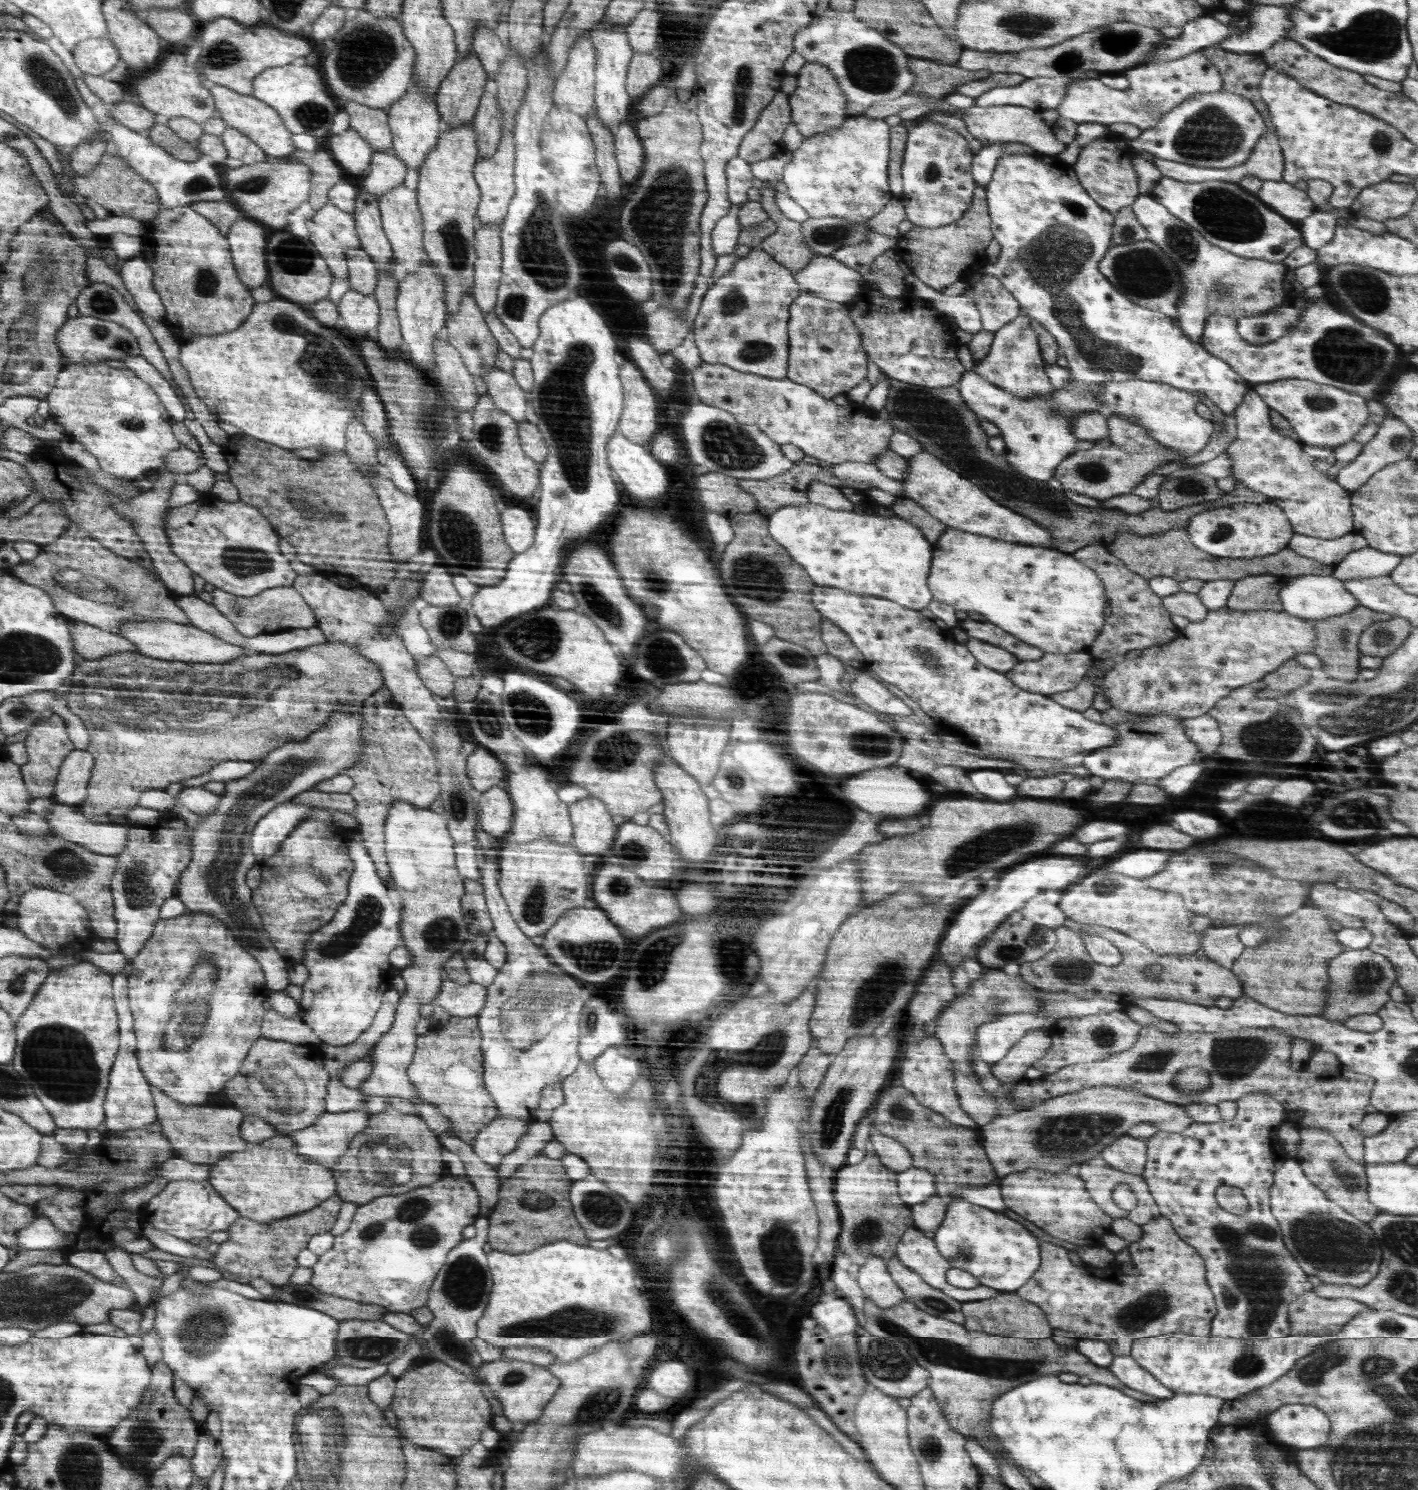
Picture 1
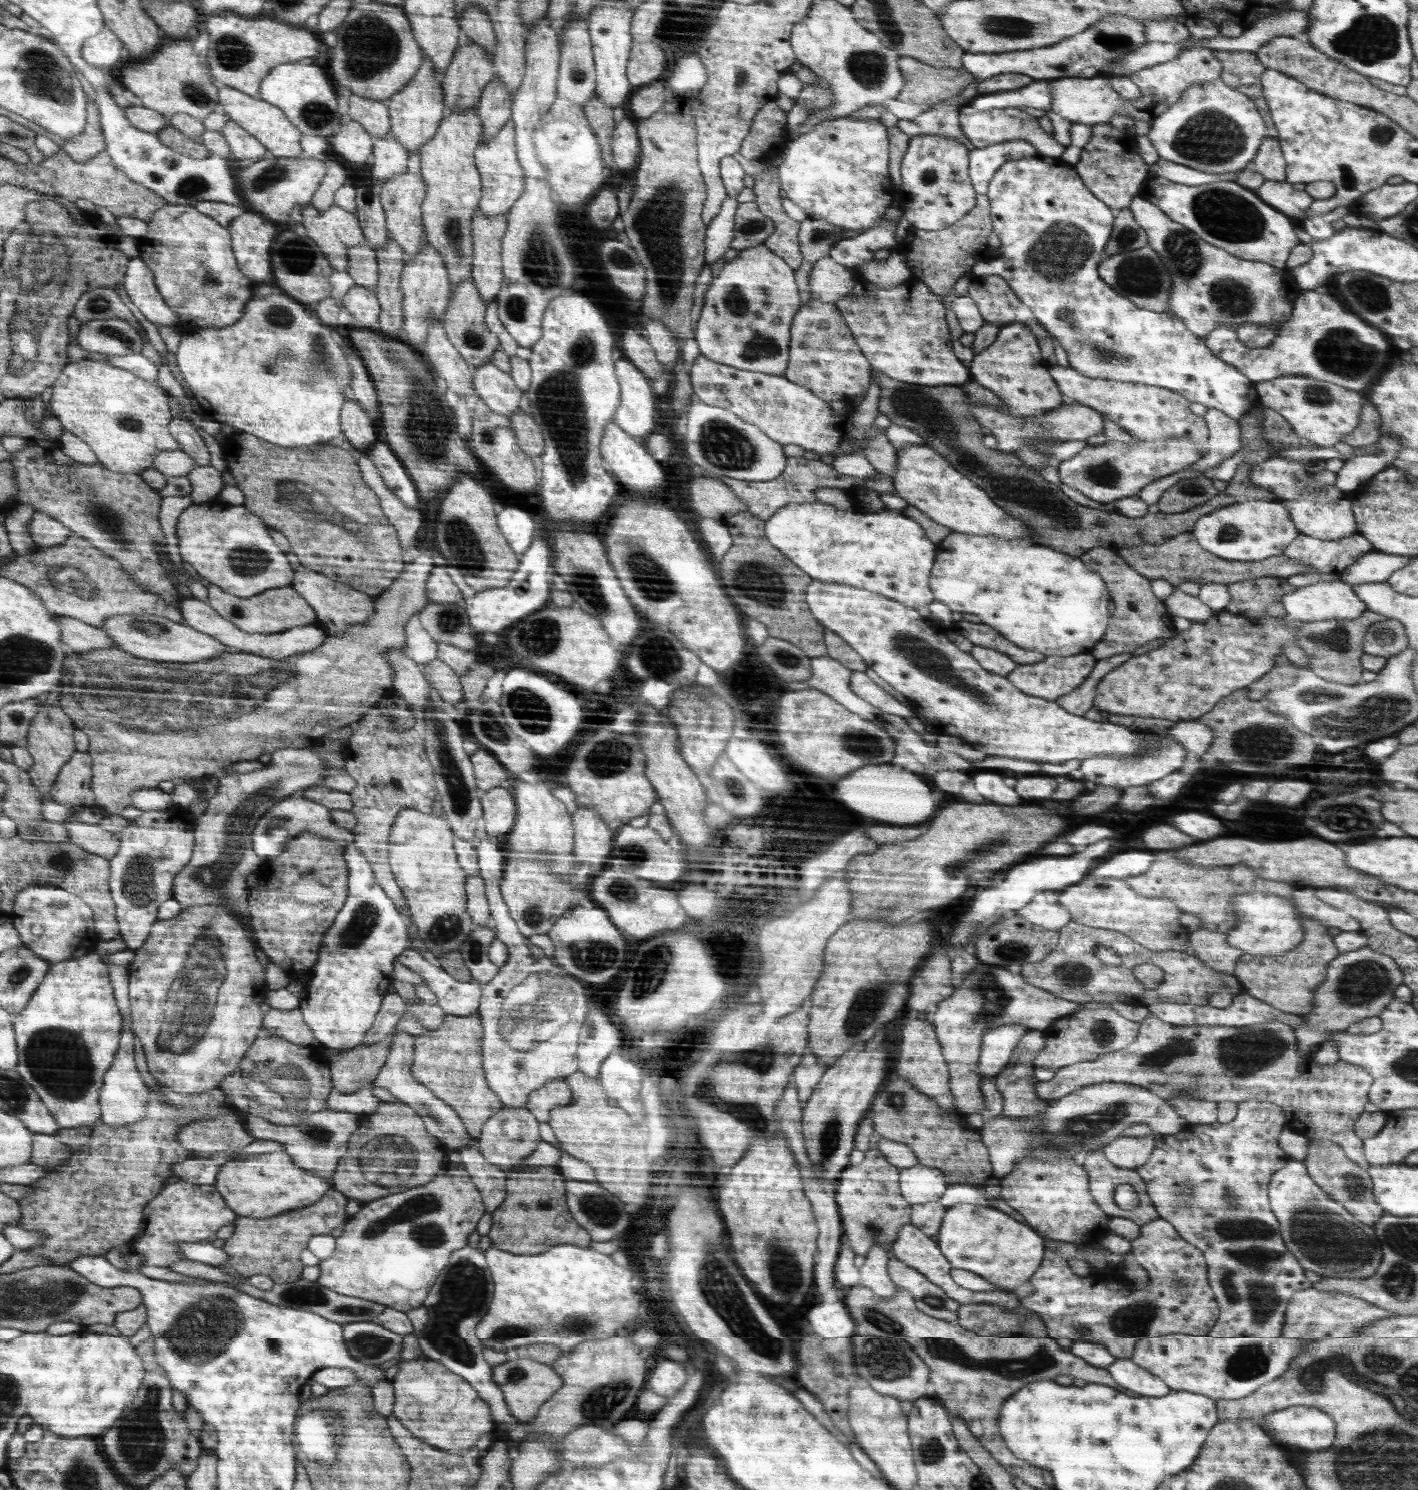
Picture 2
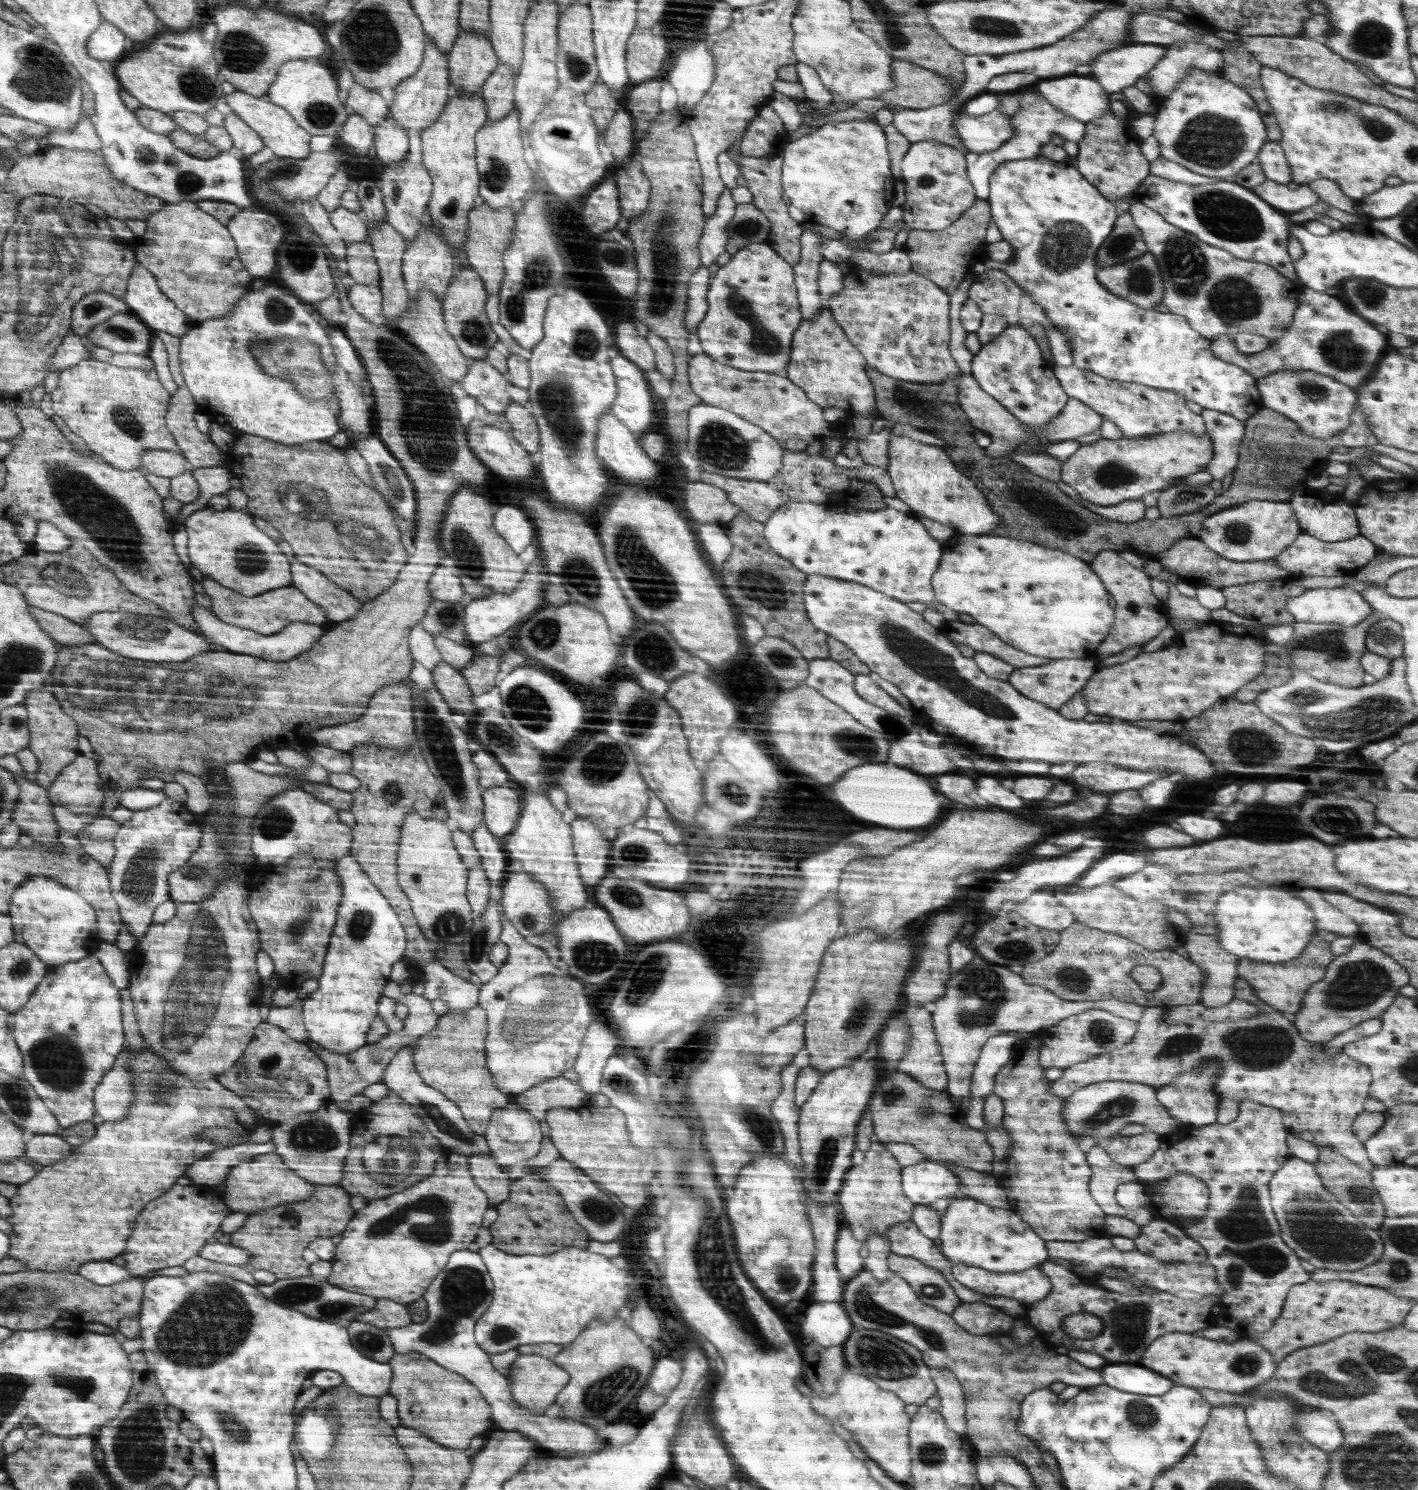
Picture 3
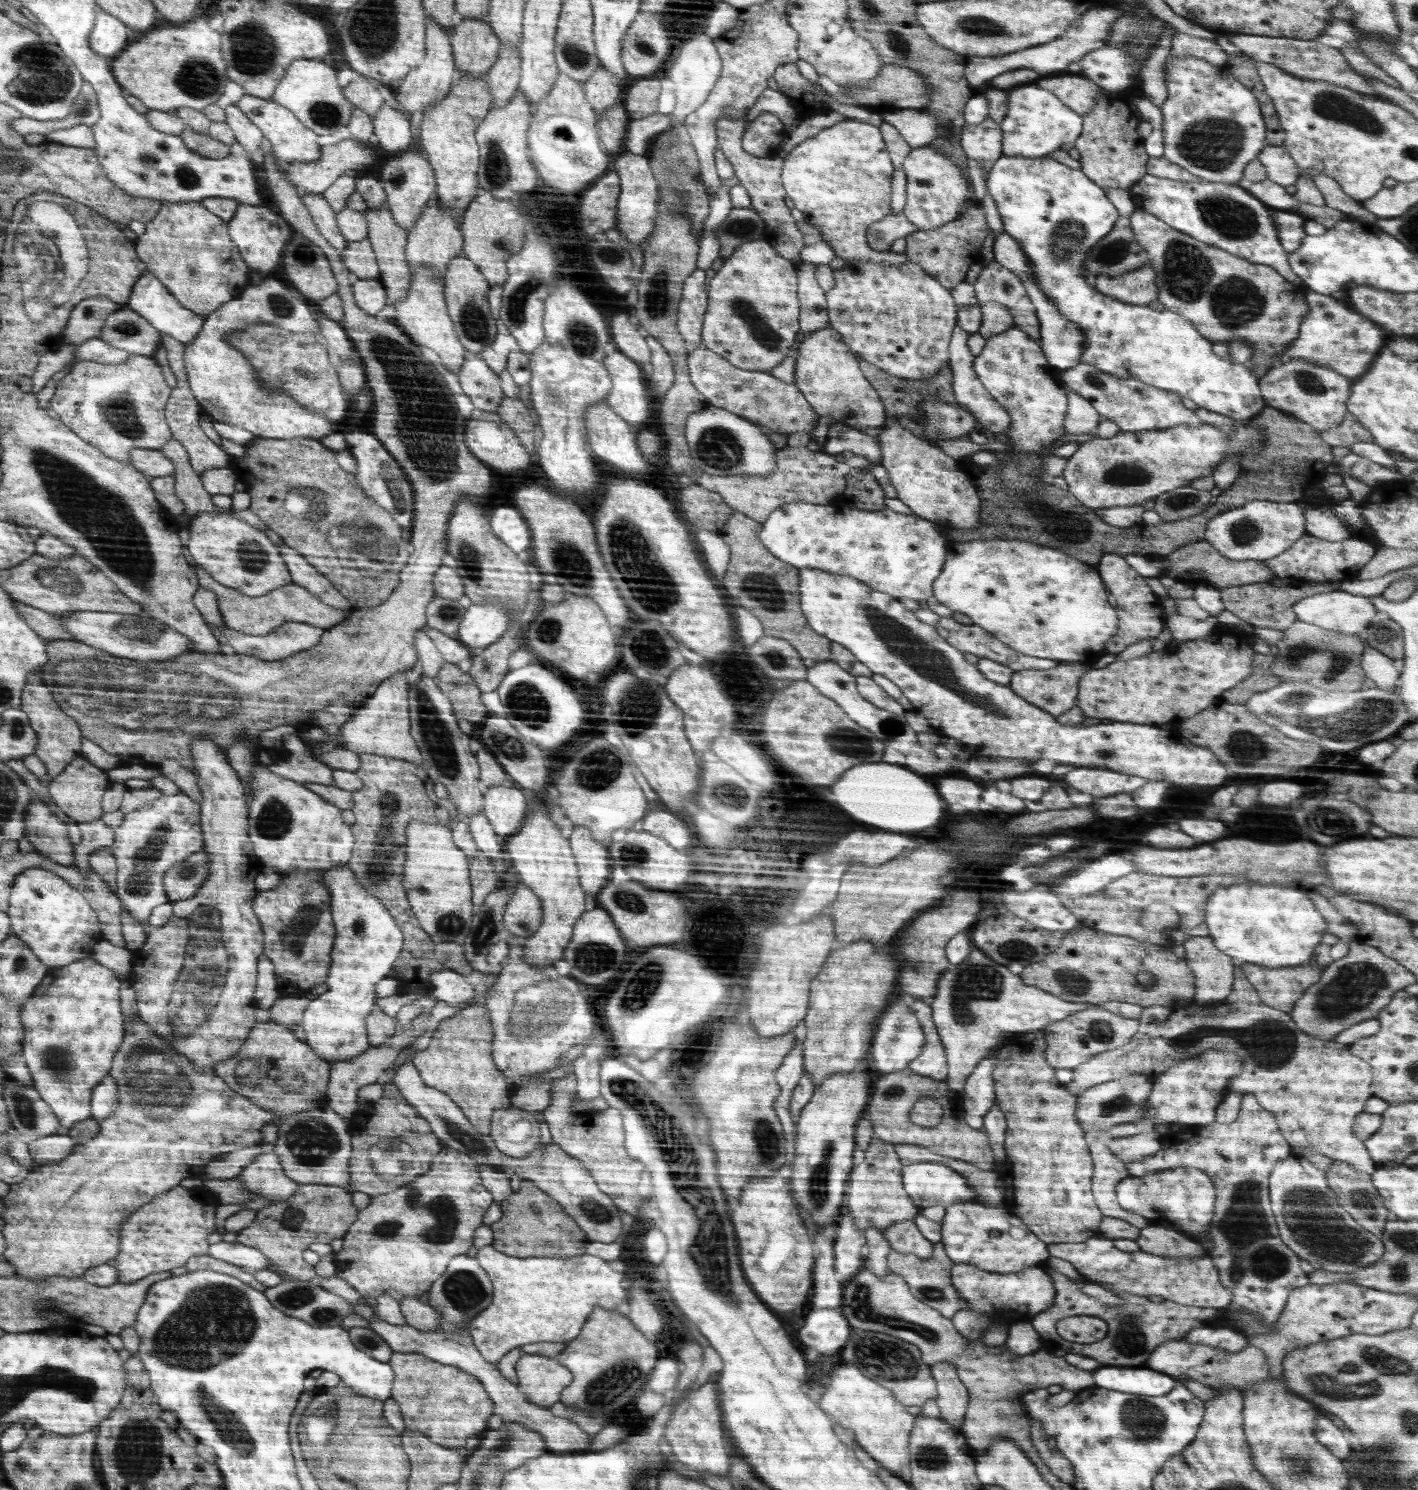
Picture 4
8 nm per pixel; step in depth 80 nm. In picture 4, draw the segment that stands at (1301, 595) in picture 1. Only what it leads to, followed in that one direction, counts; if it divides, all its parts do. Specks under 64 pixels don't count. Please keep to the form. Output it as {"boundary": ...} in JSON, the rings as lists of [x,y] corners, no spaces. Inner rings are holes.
{"boundary":[[[1340,590],[1307,596],[1295,602],[1292,608],[1296,613],[1297,620],[1347,635],[1358,635],[1362,632],[1371,624],[1371,620],[1377,612],[1376,607],[1368,597]]]}

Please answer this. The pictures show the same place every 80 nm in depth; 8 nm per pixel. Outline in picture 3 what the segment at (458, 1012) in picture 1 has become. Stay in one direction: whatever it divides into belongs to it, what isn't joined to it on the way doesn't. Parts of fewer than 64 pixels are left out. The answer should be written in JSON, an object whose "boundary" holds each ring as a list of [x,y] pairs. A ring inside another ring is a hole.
{"boundary":[[[438,960],[424,963],[421,970],[425,983],[424,997],[429,1001],[440,998],[450,1011],[470,1010],[479,1003],[480,986],[454,975]]]}

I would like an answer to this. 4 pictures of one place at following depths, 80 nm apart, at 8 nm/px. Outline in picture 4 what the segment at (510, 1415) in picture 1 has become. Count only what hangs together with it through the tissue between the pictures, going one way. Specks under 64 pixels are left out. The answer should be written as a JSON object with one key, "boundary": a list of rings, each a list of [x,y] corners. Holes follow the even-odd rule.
{"boundary":[[[523,1353],[515,1368],[518,1372],[519,1380],[517,1386],[526,1395],[527,1401],[545,1408],[556,1404],[560,1400],[563,1390],[568,1385],[571,1385],[571,1382],[574,1380],[574,1376],[568,1370],[568,1367],[547,1355]]]}

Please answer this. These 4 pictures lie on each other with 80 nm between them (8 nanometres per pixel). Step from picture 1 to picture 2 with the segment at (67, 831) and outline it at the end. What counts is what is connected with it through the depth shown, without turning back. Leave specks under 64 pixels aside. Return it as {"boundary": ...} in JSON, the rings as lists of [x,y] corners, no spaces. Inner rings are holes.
{"boundary":[[[68,820],[63,826],[68,831],[69,840],[80,845],[89,853],[110,860],[118,852],[120,846],[118,833],[106,832],[103,825]]]}

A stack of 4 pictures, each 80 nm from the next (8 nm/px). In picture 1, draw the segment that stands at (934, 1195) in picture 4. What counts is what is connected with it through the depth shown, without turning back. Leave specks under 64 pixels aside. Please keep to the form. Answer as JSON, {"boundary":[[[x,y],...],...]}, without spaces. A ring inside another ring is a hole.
{"boundary":[[[912,1167],[898,1174],[899,1197],[909,1206],[936,1195],[935,1190],[935,1176],[927,1170]]]}

